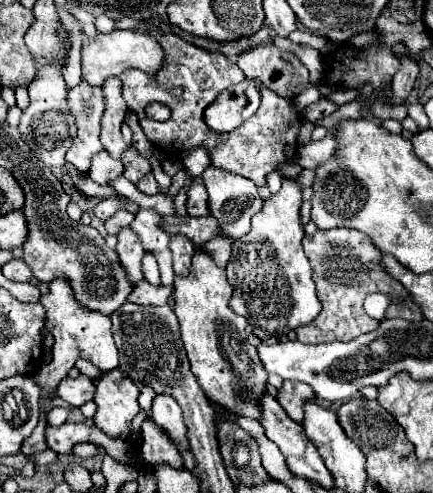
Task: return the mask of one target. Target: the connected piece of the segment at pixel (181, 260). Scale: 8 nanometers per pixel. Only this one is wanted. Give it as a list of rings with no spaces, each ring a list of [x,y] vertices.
[[[171,236],[171,250],[173,250],[173,268],[175,274],[187,274],[191,266],[191,256],[193,256],[193,242],[187,240],[185,236]]]

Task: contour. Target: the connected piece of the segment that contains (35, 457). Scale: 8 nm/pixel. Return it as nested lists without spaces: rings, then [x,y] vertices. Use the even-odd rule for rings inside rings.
[[[50,449],[31,455],[32,461],[36,465],[48,465],[57,459],[57,454]]]

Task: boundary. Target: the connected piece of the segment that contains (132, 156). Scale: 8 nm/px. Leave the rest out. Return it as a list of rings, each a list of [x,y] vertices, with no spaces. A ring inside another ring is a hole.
[[[133,146],[127,148],[127,152],[123,154],[123,160],[121,160],[121,162],[123,162],[123,166],[125,166],[123,176],[125,176],[127,180],[131,180],[133,184],[137,184],[145,174],[151,172],[149,160],[147,160],[145,156],[141,156]]]

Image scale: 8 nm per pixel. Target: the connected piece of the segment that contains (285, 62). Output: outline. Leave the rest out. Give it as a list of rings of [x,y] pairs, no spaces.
[[[273,44],[253,48],[251,54],[241,54],[237,66],[245,72],[247,78],[259,80],[279,96],[295,98],[295,90],[297,94],[301,94],[309,86],[309,72],[295,54],[279,54],[279,50],[273,48]]]

